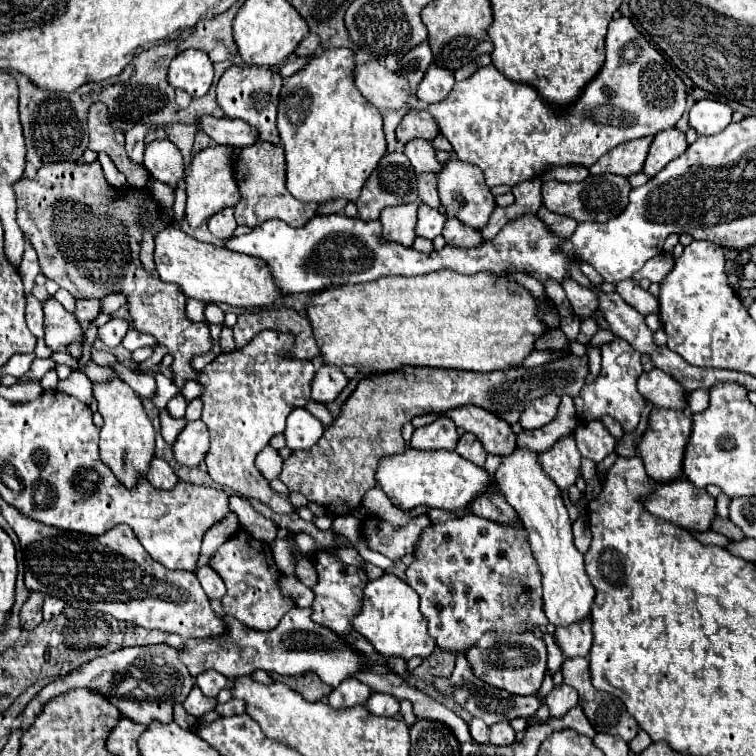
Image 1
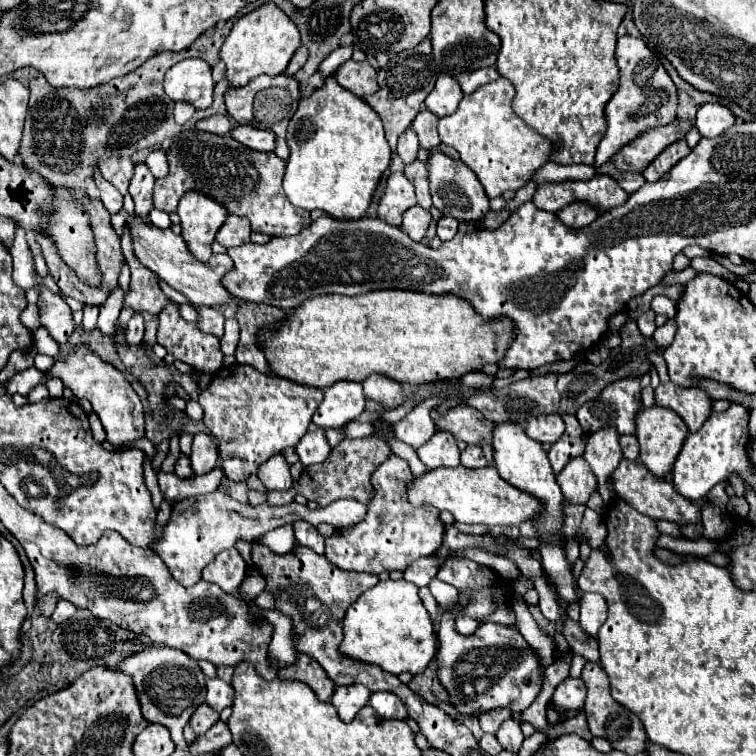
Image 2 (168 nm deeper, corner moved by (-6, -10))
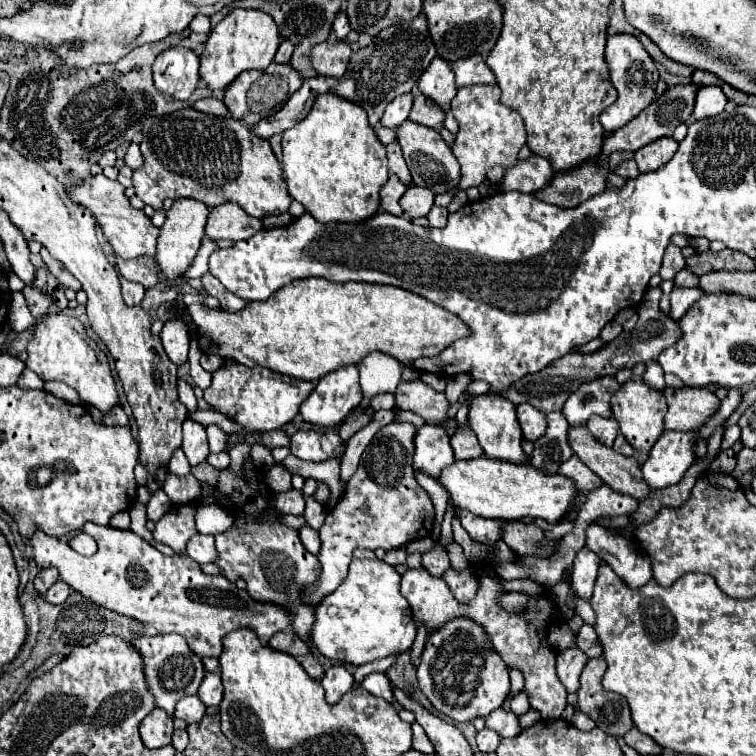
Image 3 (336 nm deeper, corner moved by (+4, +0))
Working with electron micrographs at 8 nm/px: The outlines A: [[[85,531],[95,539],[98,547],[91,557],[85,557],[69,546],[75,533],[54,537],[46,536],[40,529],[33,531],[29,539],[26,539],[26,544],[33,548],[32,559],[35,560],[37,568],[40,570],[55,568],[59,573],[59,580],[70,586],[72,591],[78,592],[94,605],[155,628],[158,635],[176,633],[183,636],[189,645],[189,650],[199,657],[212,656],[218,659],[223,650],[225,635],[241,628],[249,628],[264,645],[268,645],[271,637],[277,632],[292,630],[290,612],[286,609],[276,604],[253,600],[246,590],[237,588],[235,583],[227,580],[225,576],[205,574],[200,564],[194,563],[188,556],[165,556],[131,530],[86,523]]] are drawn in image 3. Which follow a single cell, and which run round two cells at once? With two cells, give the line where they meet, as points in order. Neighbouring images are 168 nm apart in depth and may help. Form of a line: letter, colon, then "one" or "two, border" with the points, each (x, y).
A: one

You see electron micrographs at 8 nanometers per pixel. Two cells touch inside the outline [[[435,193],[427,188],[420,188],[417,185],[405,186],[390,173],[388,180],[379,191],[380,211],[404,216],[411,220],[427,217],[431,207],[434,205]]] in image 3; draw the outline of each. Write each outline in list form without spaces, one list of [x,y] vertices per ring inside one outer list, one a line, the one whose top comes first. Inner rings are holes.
[[[390,173],[387,182],[379,191],[380,211],[393,214],[394,216],[402,216],[404,213],[399,204],[399,199],[403,196],[407,188],[398,179],[398,176]]]
[[[409,185],[403,196],[399,199],[404,218],[415,220],[415,218],[427,217],[431,207],[434,205],[435,195],[433,191],[427,188]]]

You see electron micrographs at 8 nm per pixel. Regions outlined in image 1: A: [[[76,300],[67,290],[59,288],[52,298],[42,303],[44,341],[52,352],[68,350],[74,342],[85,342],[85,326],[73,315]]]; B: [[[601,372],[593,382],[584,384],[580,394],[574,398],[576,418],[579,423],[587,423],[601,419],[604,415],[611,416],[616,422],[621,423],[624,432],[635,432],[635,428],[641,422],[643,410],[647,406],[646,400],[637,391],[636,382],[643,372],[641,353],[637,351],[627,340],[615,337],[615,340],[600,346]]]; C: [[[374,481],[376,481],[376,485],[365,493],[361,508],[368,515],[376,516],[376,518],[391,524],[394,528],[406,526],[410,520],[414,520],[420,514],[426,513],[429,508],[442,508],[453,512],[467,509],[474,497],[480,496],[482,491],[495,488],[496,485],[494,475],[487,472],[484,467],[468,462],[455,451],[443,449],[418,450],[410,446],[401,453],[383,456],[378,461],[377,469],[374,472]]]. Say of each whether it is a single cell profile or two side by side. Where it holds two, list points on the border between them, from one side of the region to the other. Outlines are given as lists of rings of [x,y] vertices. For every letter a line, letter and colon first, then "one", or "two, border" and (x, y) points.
A: two, border (52, 297), (62, 305), (72, 314)
B: one
C: two, border (376, 486), (395, 505), (402, 509), (407, 510), (418, 506), (425, 506), (428, 509)

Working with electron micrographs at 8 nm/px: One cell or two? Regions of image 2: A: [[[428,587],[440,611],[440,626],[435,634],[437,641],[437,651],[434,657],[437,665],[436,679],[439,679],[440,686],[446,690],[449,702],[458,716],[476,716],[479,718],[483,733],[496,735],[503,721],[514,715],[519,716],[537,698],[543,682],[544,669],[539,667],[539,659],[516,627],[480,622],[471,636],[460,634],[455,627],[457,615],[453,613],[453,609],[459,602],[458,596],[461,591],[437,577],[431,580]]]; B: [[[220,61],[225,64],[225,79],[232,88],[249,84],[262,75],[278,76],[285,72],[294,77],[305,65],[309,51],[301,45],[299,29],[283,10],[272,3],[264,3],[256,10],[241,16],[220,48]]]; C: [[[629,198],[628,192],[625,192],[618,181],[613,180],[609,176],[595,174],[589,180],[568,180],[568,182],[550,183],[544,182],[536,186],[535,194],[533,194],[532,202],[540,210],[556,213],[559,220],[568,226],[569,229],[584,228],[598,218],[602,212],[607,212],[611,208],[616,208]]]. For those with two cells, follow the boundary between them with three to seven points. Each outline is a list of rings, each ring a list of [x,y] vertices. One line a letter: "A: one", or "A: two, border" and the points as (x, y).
A: two, border (513, 715), (507, 708), (498, 708), (482, 712), (477, 716)
B: two, border (301, 46), (291, 56), (284, 71)
C: two, border (555, 212), (571, 201), (585, 200), (599, 213)

